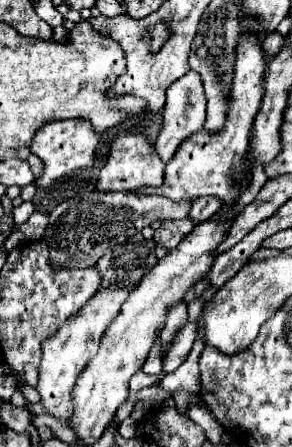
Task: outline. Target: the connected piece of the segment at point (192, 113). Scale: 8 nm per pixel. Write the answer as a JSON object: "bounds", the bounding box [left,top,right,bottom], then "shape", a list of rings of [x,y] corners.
{"bounds":[156,71,206,163],"shape":[[[189,71],[180,77],[176,83],[172,83],[172,87],[168,87],[168,97],[166,97],[166,107],[164,107],[164,123],[162,129],[158,133],[156,139],[156,153],[162,159],[162,163],[168,163],[168,159],[172,159],[172,155],[176,153],[178,145],[188,139],[192,133],[200,131],[204,127],[204,115],[206,115],[206,95],[204,95],[204,87],[200,83],[200,75],[196,72]]]}

